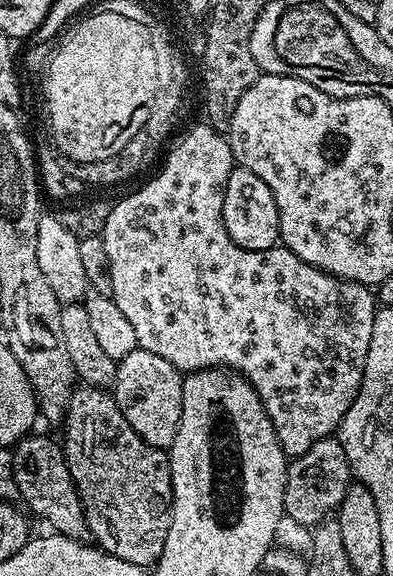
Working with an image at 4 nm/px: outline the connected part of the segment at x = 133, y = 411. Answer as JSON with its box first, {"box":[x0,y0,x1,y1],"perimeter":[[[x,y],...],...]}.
{"box":[112,348,183,450],"perimeter":[[[136,348],[118,362],[112,396],[120,411],[128,419],[132,431],[152,447],[169,450],[176,439],[182,414],[183,374],[168,359],[152,355],[152,351]]]}

